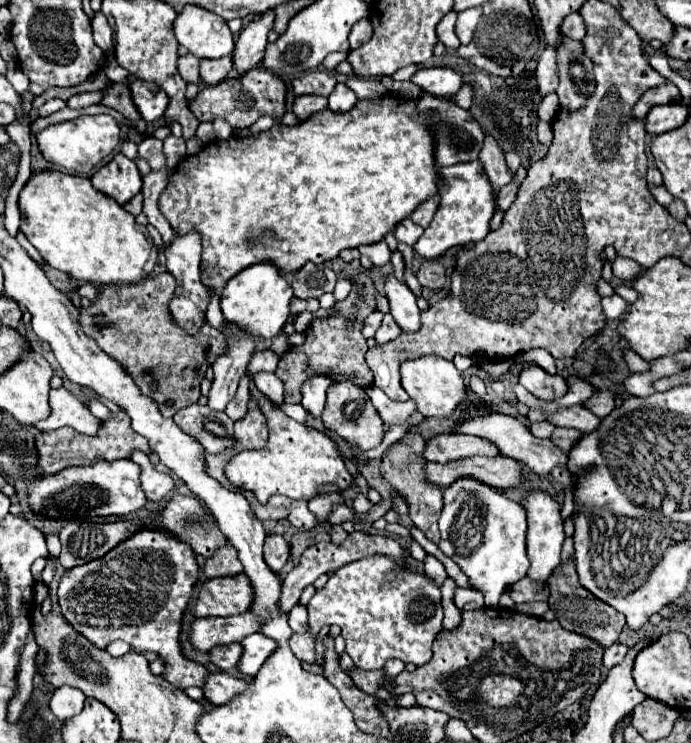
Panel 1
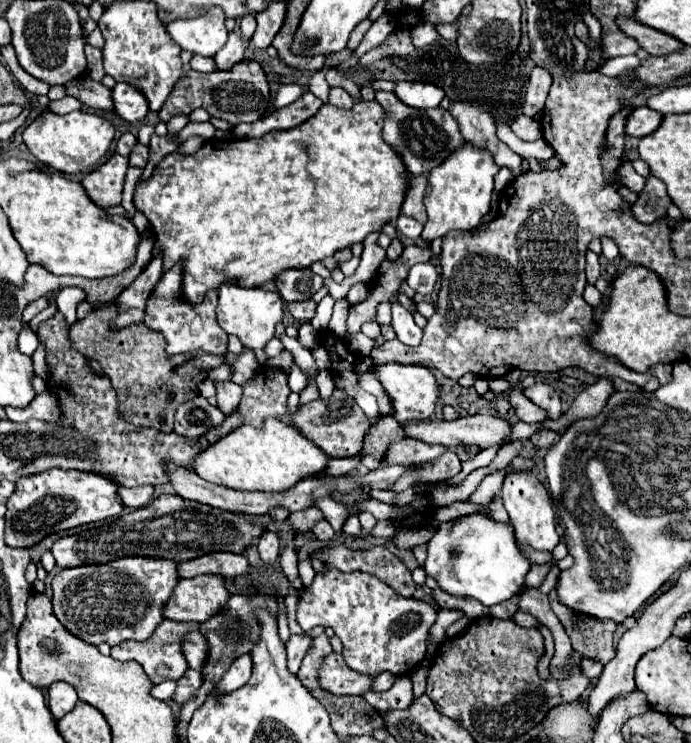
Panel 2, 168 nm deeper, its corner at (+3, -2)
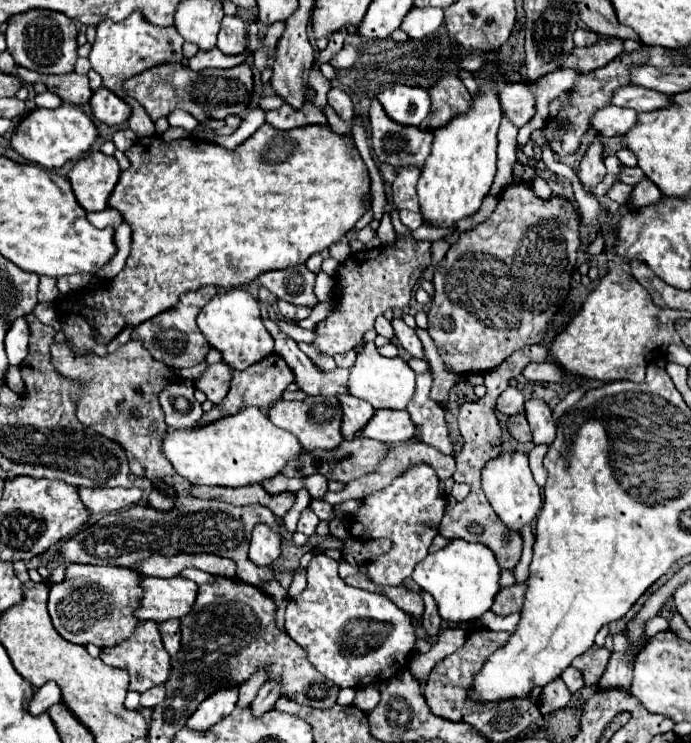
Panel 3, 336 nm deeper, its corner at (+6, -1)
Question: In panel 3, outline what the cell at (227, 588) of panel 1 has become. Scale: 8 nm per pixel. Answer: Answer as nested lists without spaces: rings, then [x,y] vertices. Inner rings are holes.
[[[180,576],[142,578],[140,588],[144,594],[134,612],[134,616],[140,620],[164,622],[170,618],[182,618],[196,600],[196,584]]]

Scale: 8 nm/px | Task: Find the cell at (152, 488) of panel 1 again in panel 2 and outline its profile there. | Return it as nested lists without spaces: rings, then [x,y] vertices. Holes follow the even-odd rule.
[[[143,485],[143,487],[119,487],[119,497],[127,507],[139,509],[145,507],[147,503],[153,501],[153,487]]]

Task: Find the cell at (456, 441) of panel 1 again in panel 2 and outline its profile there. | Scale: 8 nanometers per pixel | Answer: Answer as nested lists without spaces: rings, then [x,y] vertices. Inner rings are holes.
[[[403,439],[403,443],[395,443],[391,451],[387,453],[387,463],[399,463],[399,465],[419,465],[437,459],[449,451],[445,445],[431,445],[419,439]]]

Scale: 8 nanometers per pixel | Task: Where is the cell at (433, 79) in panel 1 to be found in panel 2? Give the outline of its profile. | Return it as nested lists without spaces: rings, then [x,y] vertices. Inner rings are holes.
[[[399,81],[395,87],[395,95],[399,95],[399,99],[403,99],[403,103],[411,105],[411,107],[437,107],[443,97],[445,91],[433,83],[421,83],[421,81]]]

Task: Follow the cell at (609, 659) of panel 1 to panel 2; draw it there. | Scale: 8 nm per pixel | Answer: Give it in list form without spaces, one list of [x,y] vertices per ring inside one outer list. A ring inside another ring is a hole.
[[[583,659],[583,673],[593,679],[593,677],[599,677],[603,671],[603,663],[595,661],[595,659]]]

